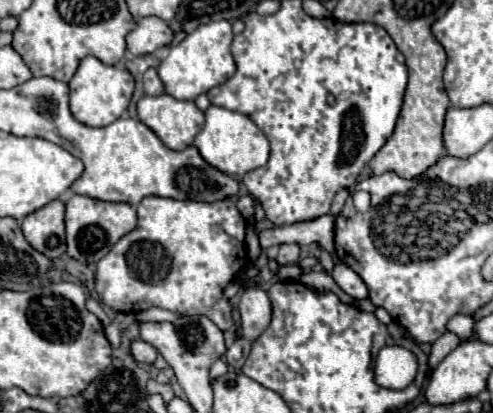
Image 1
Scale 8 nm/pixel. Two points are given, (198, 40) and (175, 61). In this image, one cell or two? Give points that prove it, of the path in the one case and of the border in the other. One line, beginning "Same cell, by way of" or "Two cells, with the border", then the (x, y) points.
Same cell, by way of (185, 62)

